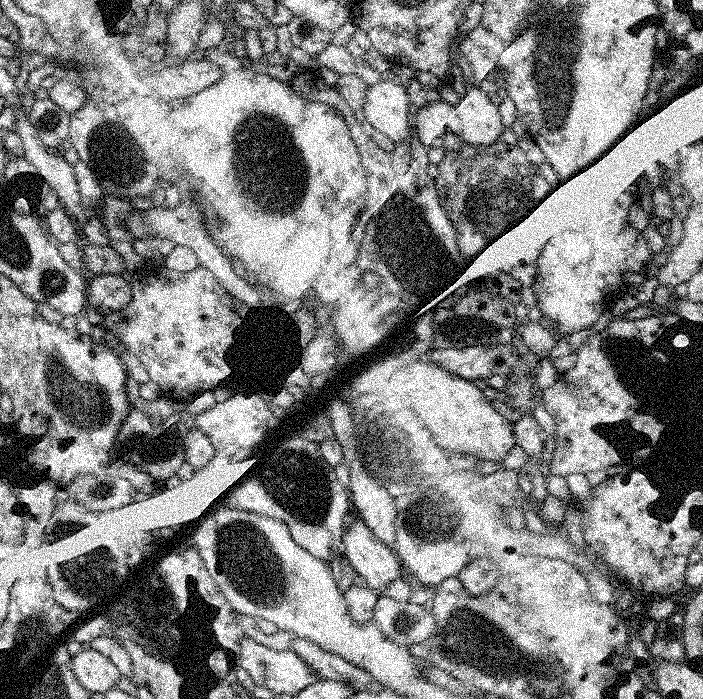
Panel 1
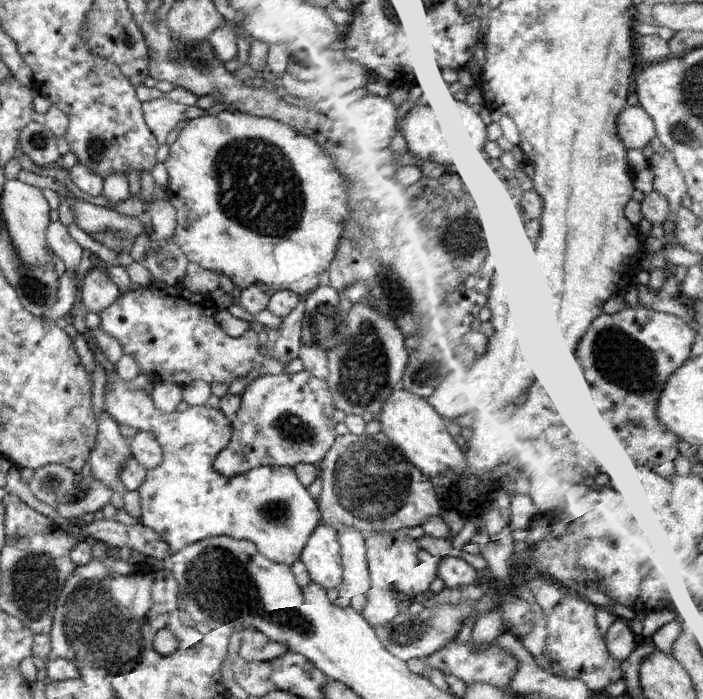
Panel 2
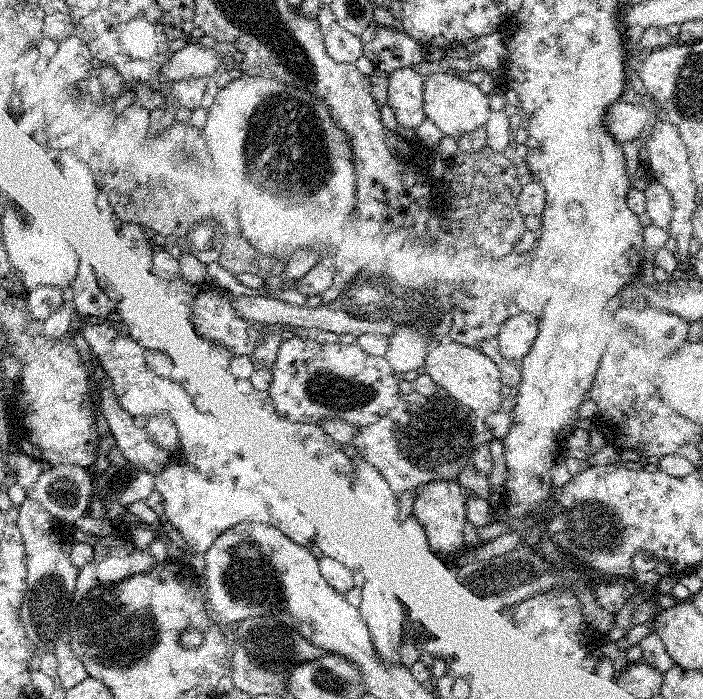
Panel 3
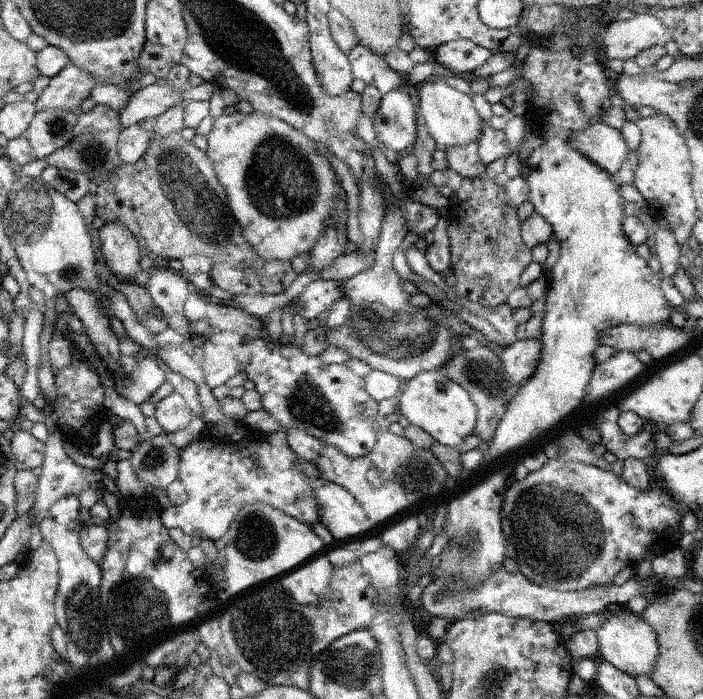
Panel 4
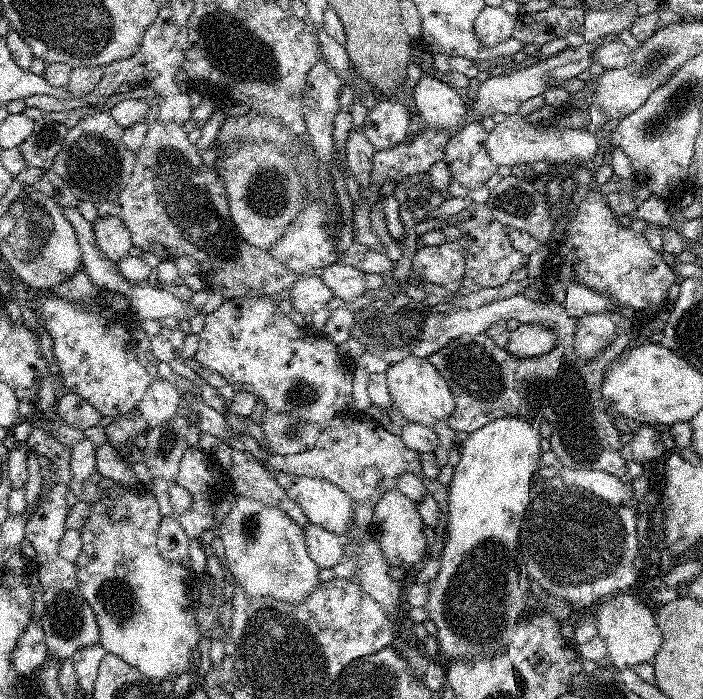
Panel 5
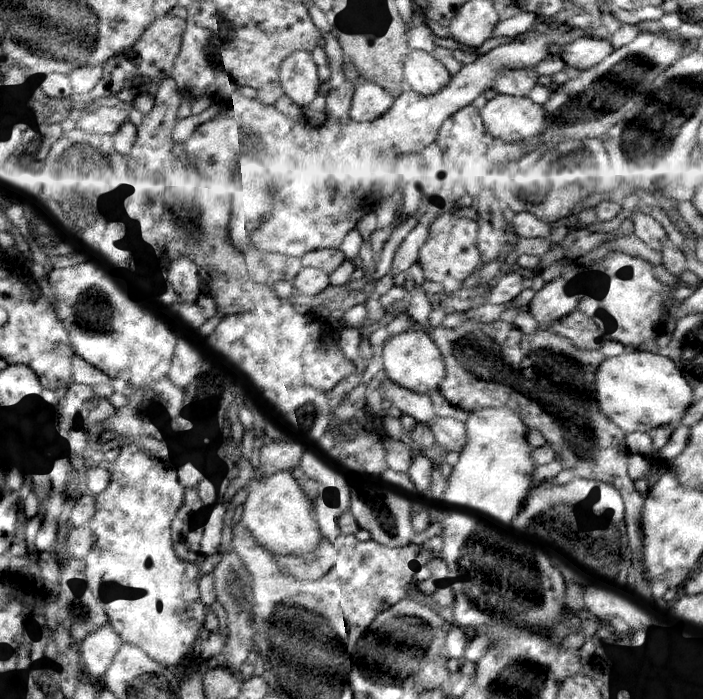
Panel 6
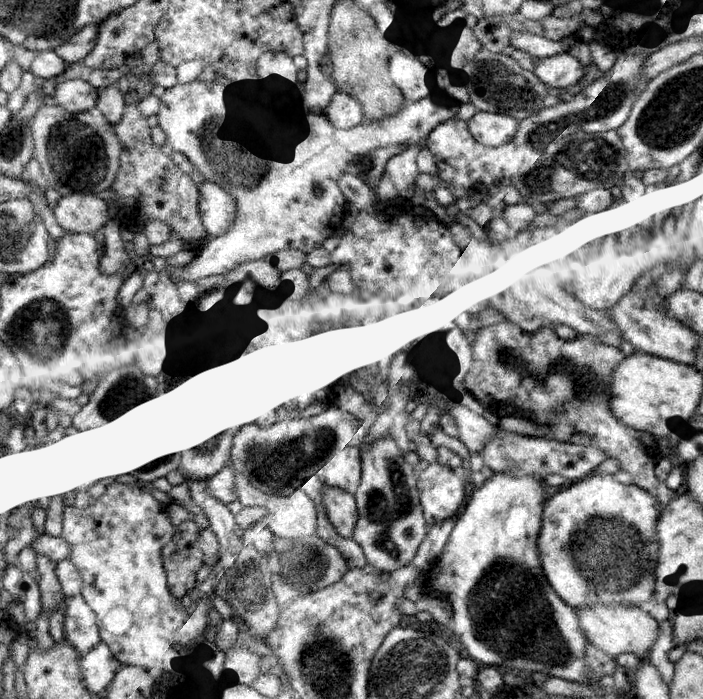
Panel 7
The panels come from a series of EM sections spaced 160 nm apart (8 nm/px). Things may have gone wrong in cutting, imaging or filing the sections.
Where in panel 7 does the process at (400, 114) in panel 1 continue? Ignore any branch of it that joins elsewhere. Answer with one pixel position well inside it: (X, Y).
(345, 111)

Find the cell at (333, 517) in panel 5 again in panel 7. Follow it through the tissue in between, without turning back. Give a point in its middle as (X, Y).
(341, 467)

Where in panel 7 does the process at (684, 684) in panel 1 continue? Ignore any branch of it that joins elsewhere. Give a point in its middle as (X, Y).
(616, 629)

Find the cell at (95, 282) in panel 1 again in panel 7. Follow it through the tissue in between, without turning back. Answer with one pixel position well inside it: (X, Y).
(77, 214)

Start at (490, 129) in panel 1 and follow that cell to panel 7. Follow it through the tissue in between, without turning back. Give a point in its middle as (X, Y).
(415, 80)

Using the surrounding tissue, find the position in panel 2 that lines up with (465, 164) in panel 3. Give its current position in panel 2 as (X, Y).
(433, 183)

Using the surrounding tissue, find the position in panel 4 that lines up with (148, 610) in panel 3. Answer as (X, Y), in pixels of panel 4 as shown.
(171, 606)

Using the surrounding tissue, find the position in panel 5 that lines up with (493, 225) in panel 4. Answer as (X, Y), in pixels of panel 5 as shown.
(484, 225)

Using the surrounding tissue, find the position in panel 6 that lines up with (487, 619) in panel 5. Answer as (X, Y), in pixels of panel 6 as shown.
(508, 572)

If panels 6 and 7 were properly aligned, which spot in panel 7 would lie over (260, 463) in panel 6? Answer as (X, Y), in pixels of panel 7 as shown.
(251, 509)

